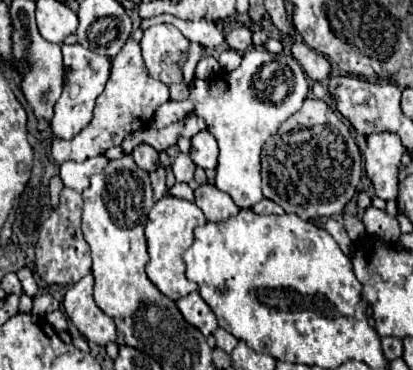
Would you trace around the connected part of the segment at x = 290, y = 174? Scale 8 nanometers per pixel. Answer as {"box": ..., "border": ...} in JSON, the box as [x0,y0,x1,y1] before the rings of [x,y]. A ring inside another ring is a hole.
{"box":[262,98,360,220],"border":[[[306,98],[302,108],[262,148],[262,192],[288,214],[294,212],[302,220],[338,216],[356,194],[360,164],[360,150],[348,122],[340,120],[324,100]]]}

